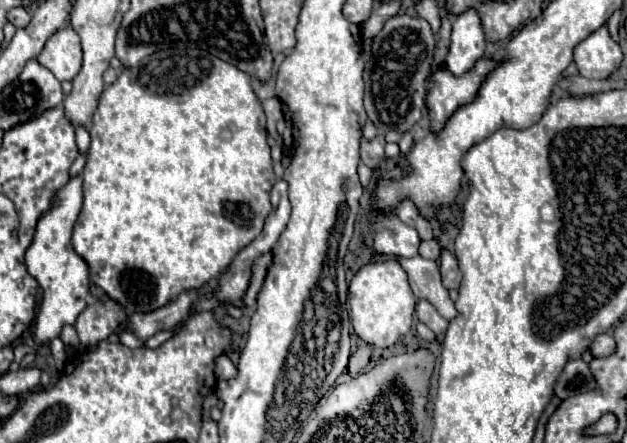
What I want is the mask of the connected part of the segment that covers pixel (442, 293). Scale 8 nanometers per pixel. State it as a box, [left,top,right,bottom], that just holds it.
[396,256,458,320]

